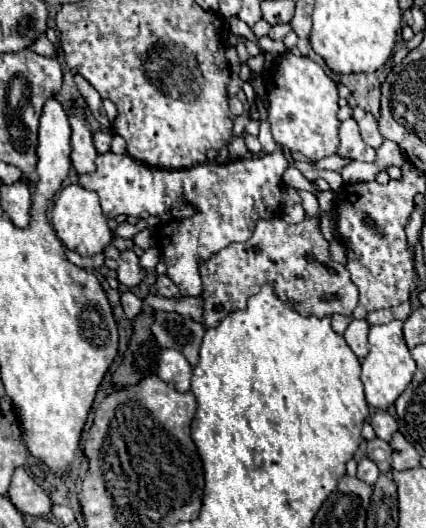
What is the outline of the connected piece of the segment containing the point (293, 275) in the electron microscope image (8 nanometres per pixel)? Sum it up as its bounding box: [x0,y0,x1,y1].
[200,189,358,327]

